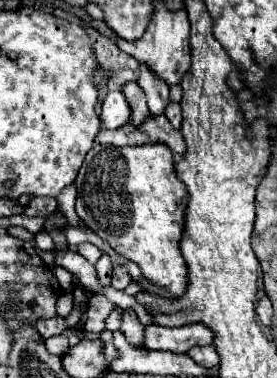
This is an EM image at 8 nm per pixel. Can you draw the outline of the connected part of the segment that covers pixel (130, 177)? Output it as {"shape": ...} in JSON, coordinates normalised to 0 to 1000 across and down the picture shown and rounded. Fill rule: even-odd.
{"shape":[[[588,378],[473,384],[422,399],[357,399],[343,384],[285,447],[278,569],[430,675],[487,690],[531,743],[596,759],[625,786],[661,780],[675,759],[675,706],[646,664],[668,537],[668,489],[639,479],[625,405]]]}

